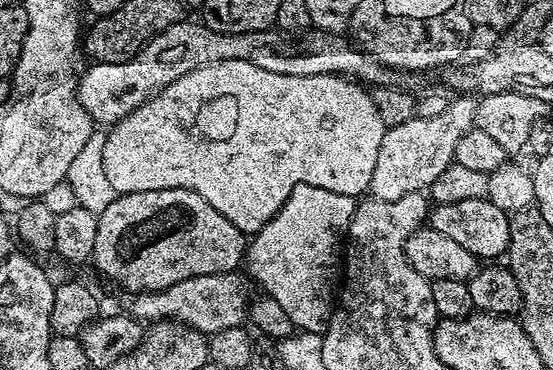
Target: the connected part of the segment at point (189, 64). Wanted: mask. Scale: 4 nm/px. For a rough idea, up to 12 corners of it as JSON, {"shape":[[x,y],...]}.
{"shape":[[185,18],[128,61],[89,65],[77,98],[112,126],[186,72],[230,59],[391,86],[341,33],[228,34]]}

